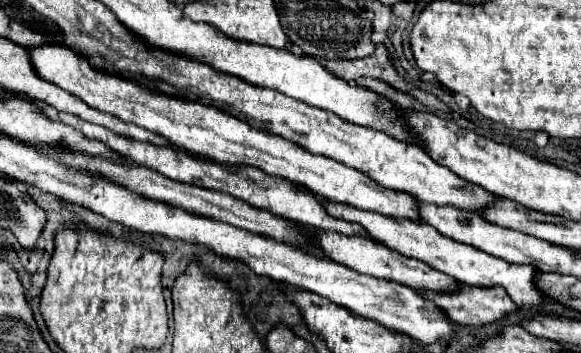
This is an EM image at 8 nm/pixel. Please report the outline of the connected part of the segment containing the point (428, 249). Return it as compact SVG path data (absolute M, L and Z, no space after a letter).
M322 199L322 205L324 205L326 213L330 213L330 217L344 219L348 223L358 223L366 233L370 233L368 237L374 239L376 243L380 243L388 249L394 249L406 257L424 261L432 269L438 269L440 273L446 273L446 275L454 277L456 281L466 281L470 285L502 285L508 291L508 295L516 301L516 305L520 305L520 307L526 307L526 305L540 307L542 303L550 301L548 297L538 293L538 289L534 289L532 281L534 281L534 275L538 269L534 269L532 265L514 265L514 263L502 261L500 257L490 257L488 253L482 253L480 249L470 249L466 245L458 245L456 241L442 237L436 229L430 229L430 225L426 225L426 223L400 219L400 217L384 217L374 211L362 211L352 205L340 205L340 203L334 203L328 199Z

